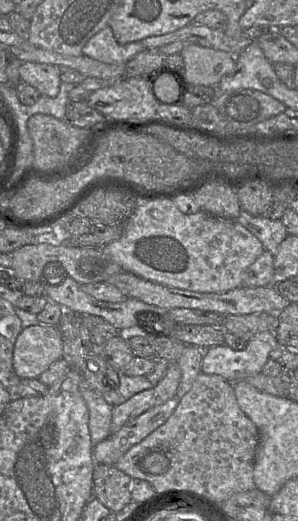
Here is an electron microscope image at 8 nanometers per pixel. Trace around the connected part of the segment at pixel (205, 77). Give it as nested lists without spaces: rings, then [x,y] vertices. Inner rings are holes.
[[[188,43],[180,54],[184,60],[183,77],[188,84],[217,86],[224,75],[233,70],[236,63],[235,56],[213,48],[202,47],[195,43]]]

